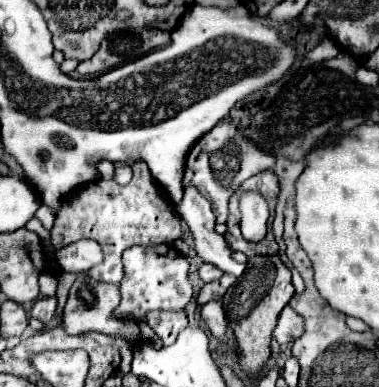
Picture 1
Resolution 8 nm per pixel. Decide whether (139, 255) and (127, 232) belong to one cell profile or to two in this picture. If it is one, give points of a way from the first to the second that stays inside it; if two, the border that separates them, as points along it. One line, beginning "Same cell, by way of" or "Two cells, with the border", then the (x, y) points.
Two cells, with the border (120, 285), (124, 276), (122, 255), (127, 248), (138, 245), (152, 247), (167, 245), (172, 247)

